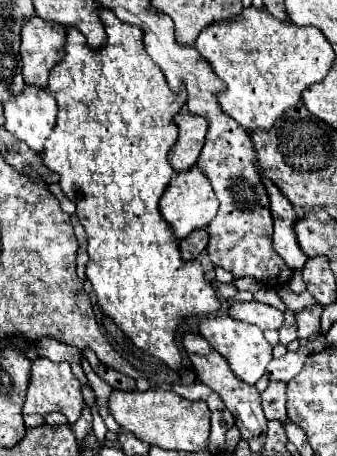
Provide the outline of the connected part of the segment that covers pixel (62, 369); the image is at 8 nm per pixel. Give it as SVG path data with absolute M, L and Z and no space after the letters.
M38 356L32 362L32 378L26 394L26 404L24 404L24 414L40 414L46 416L50 412L60 412L68 418L68 422L76 422L82 416L84 408L84 398L82 398L82 384L70 370L70 362L60 362L54 364L44 356Z

